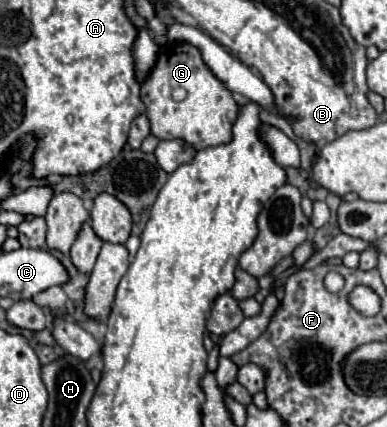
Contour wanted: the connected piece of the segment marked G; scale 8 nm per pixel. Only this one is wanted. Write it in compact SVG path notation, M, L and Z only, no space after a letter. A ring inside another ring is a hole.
M169 44L161 48L159 60L141 86L141 100L151 122L151 134L159 140L183 140L193 150L231 142L231 126L239 106L233 94L205 66L199 50L191 44Z

